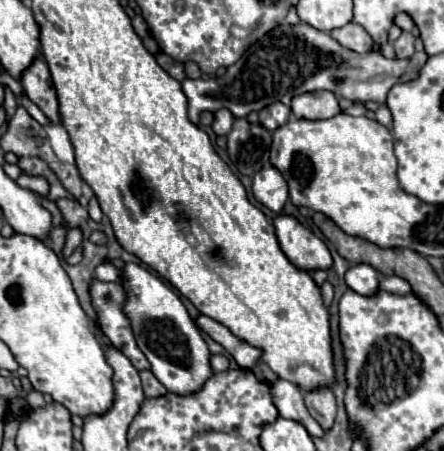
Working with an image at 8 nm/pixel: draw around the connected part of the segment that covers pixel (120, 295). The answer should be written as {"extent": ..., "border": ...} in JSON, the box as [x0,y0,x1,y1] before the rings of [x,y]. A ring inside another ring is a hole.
{"extent":[88,279,150,369],"border":[[[98,279],[90,281],[88,287],[92,307],[98,315],[100,329],[112,341],[112,345],[128,357],[128,361],[138,369],[150,369],[148,359],[138,349],[134,341],[134,333],[130,329],[130,319],[126,317],[122,305],[126,303],[126,291],[120,283],[104,283]]]}

